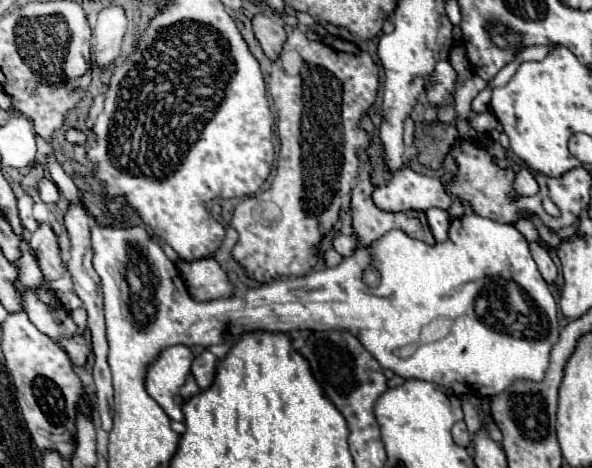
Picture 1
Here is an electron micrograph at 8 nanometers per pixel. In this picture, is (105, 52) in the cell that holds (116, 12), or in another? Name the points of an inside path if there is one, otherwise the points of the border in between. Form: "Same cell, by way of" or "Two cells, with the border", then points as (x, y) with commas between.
Same cell, by way of (109, 33)

